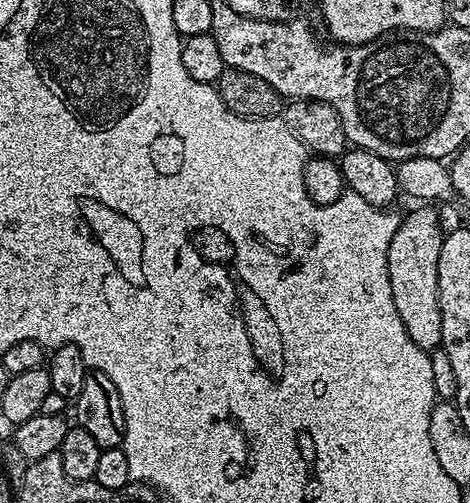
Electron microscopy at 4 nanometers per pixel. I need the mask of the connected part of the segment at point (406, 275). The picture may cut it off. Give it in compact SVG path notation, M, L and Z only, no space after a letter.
M420 204L417 205L417 207L417 210L410 211L408 215L405 213L403 217L401 217L400 227L394 232L394 240L390 240L390 252L388 253L390 292L394 292L394 308L398 308L398 316L406 328L406 332L410 332L410 340L414 340L414 344L418 344L418 348L431 352L440 346L440 341L442 340L442 308L438 304L438 252L442 252L442 240L445 234L442 228L439 227L439 216L435 205Z

